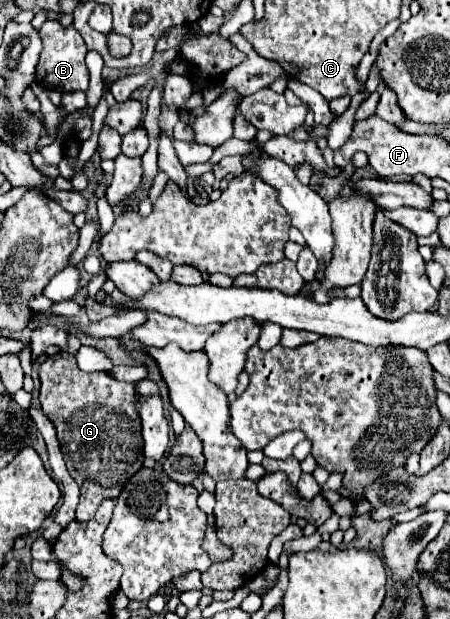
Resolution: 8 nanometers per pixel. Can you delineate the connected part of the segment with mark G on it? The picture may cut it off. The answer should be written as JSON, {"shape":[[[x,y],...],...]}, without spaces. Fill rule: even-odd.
{"shape":[[[70,353],[50,355],[40,363],[40,403],[46,417],[58,431],[70,475],[80,485],[78,521],[88,521],[104,499],[116,499],[126,481],[142,469],[142,425],[138,417],[138,399],[134,383],[122,383],[106,371],[84,373]]]}

